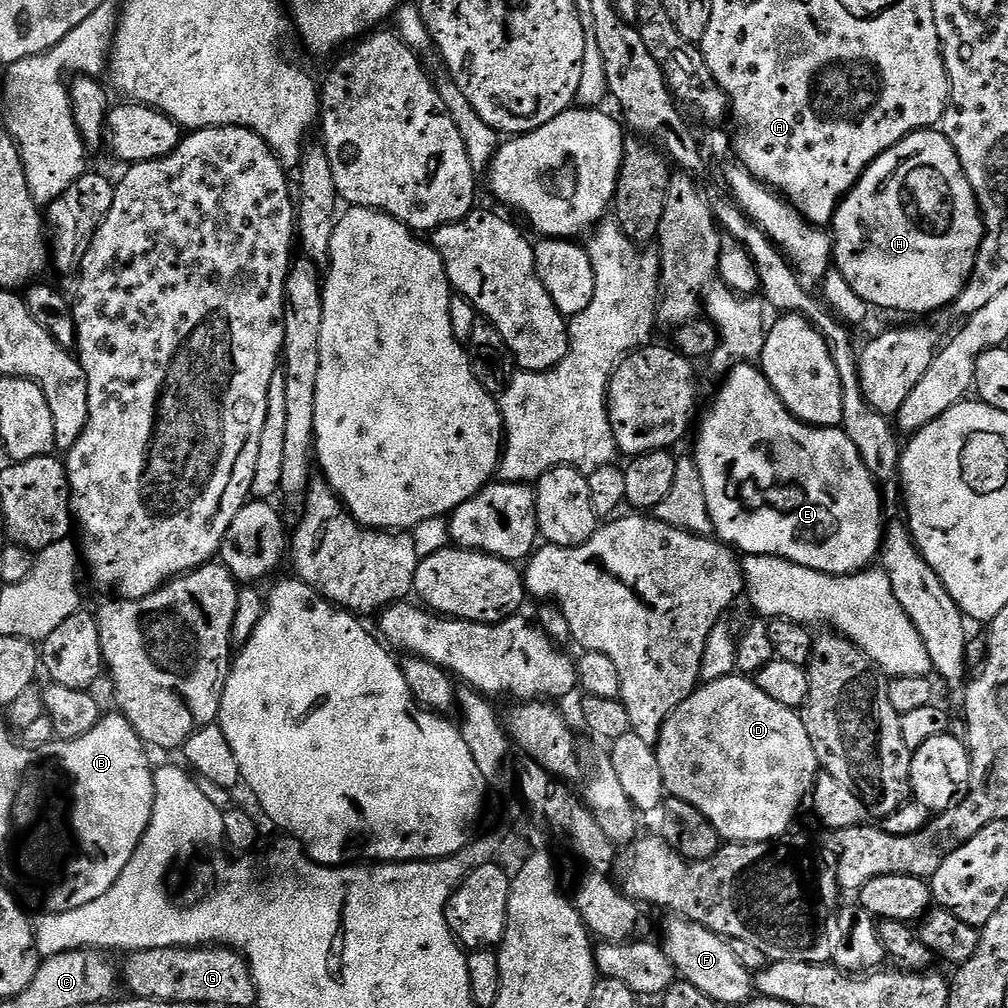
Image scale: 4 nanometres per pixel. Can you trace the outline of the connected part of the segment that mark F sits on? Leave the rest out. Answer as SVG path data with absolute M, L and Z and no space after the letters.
M672 918L669 921L664 928L662 947L683 979L698 986L698 990L702 990L702 994L709 996L717 1006L724 1006L724 1004L743 1006L747 1000L753 999L753 973L748 972L746 966L738 962L738 958L734 958L725 937L700 924L693 924L690 920Z

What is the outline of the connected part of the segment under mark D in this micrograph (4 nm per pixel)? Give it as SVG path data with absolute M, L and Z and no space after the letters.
M733 674L715 680L709 684L701 683L696 691L682 702L668 716L668 721L660 730L660 740L654 745L658 766L662 770L662 782L665 793L676 800L681 800L684 804L689 804L689 809L695 810L699 815L705 816L714 826L714 830L720 835L721 841L733 844L753 844L754 842L766 842L767 840L779 840L789 831L792 819L796 816L796 811L800 808L800 803L809 799L810 793L818 779L818 765L814 746L810 742L810 734L806 734L803 715L795 708L782 706L782 702L774 702L767 694L762 694L762 690L757 686L755 679L744 674Z

